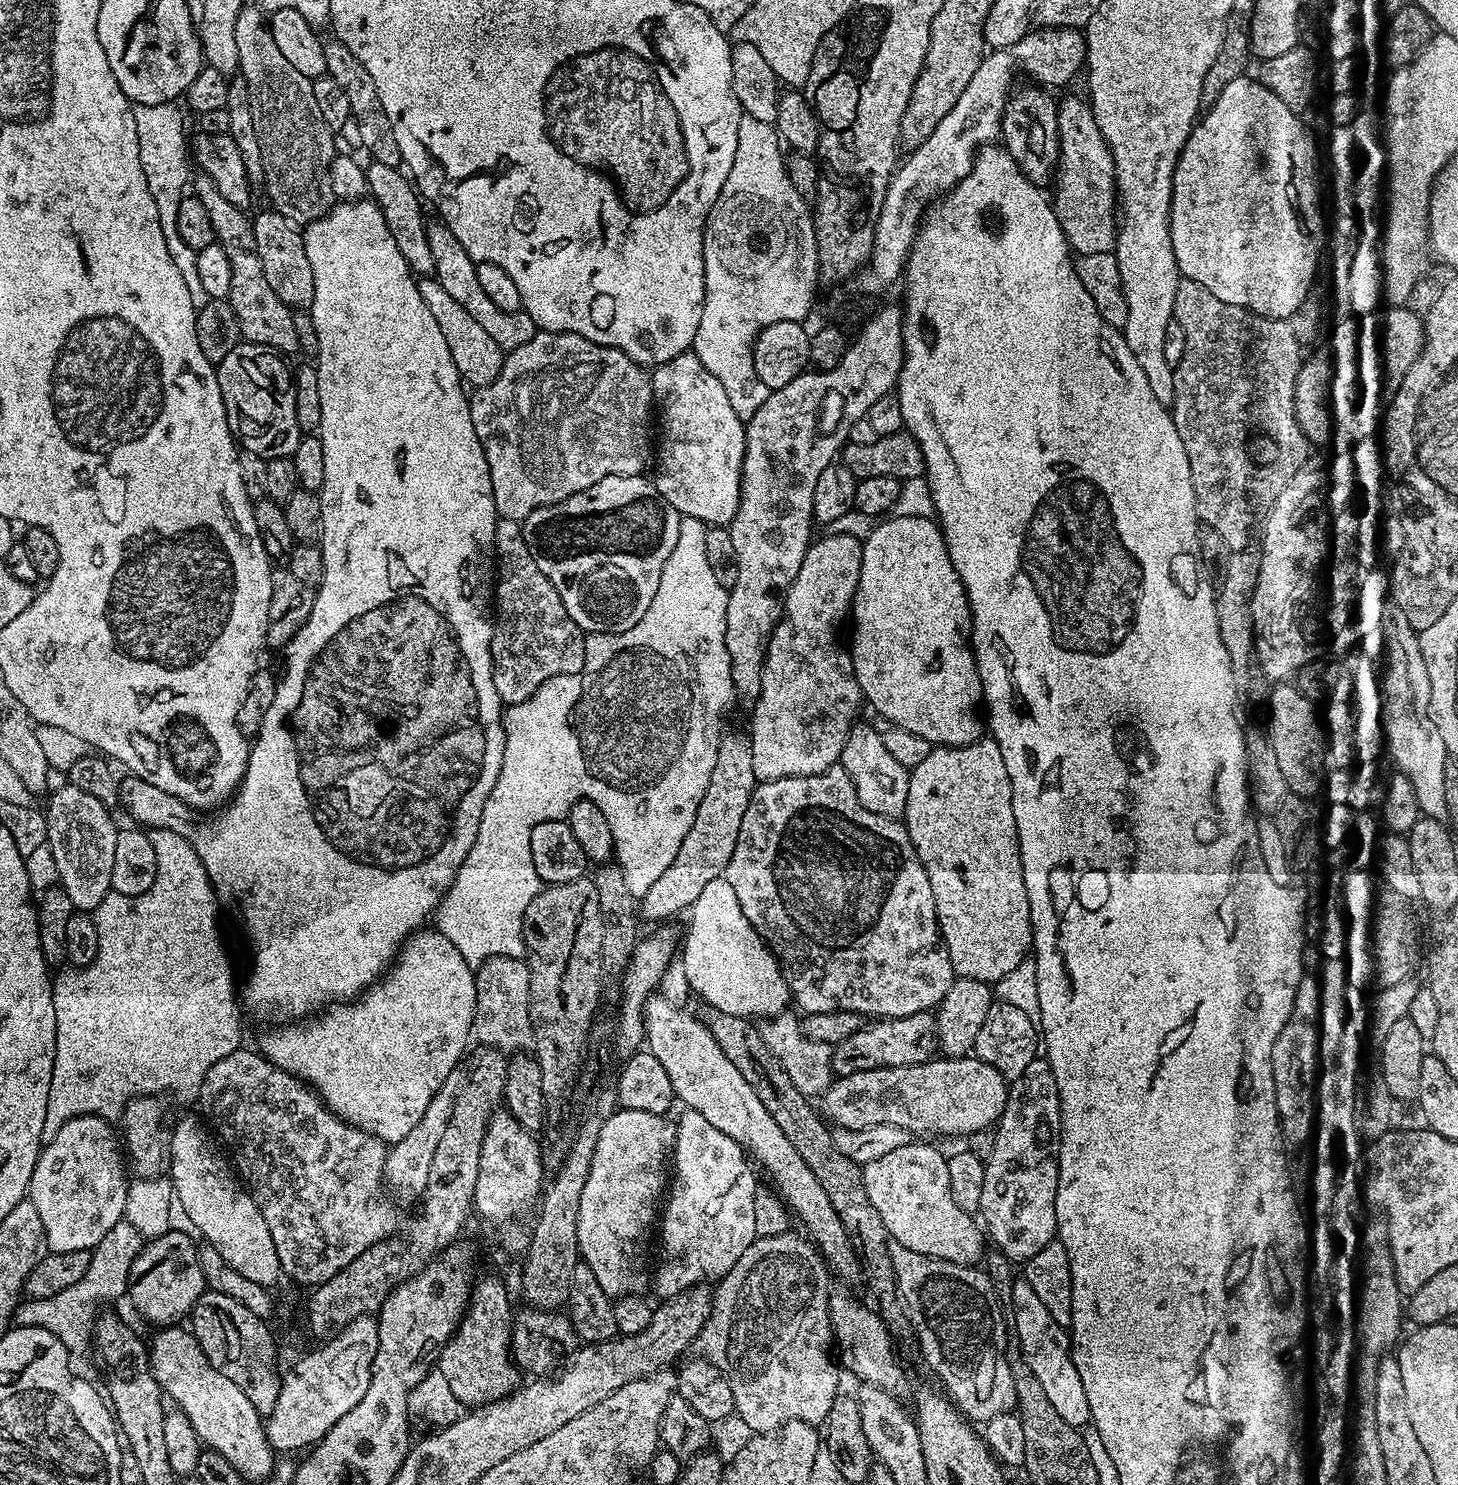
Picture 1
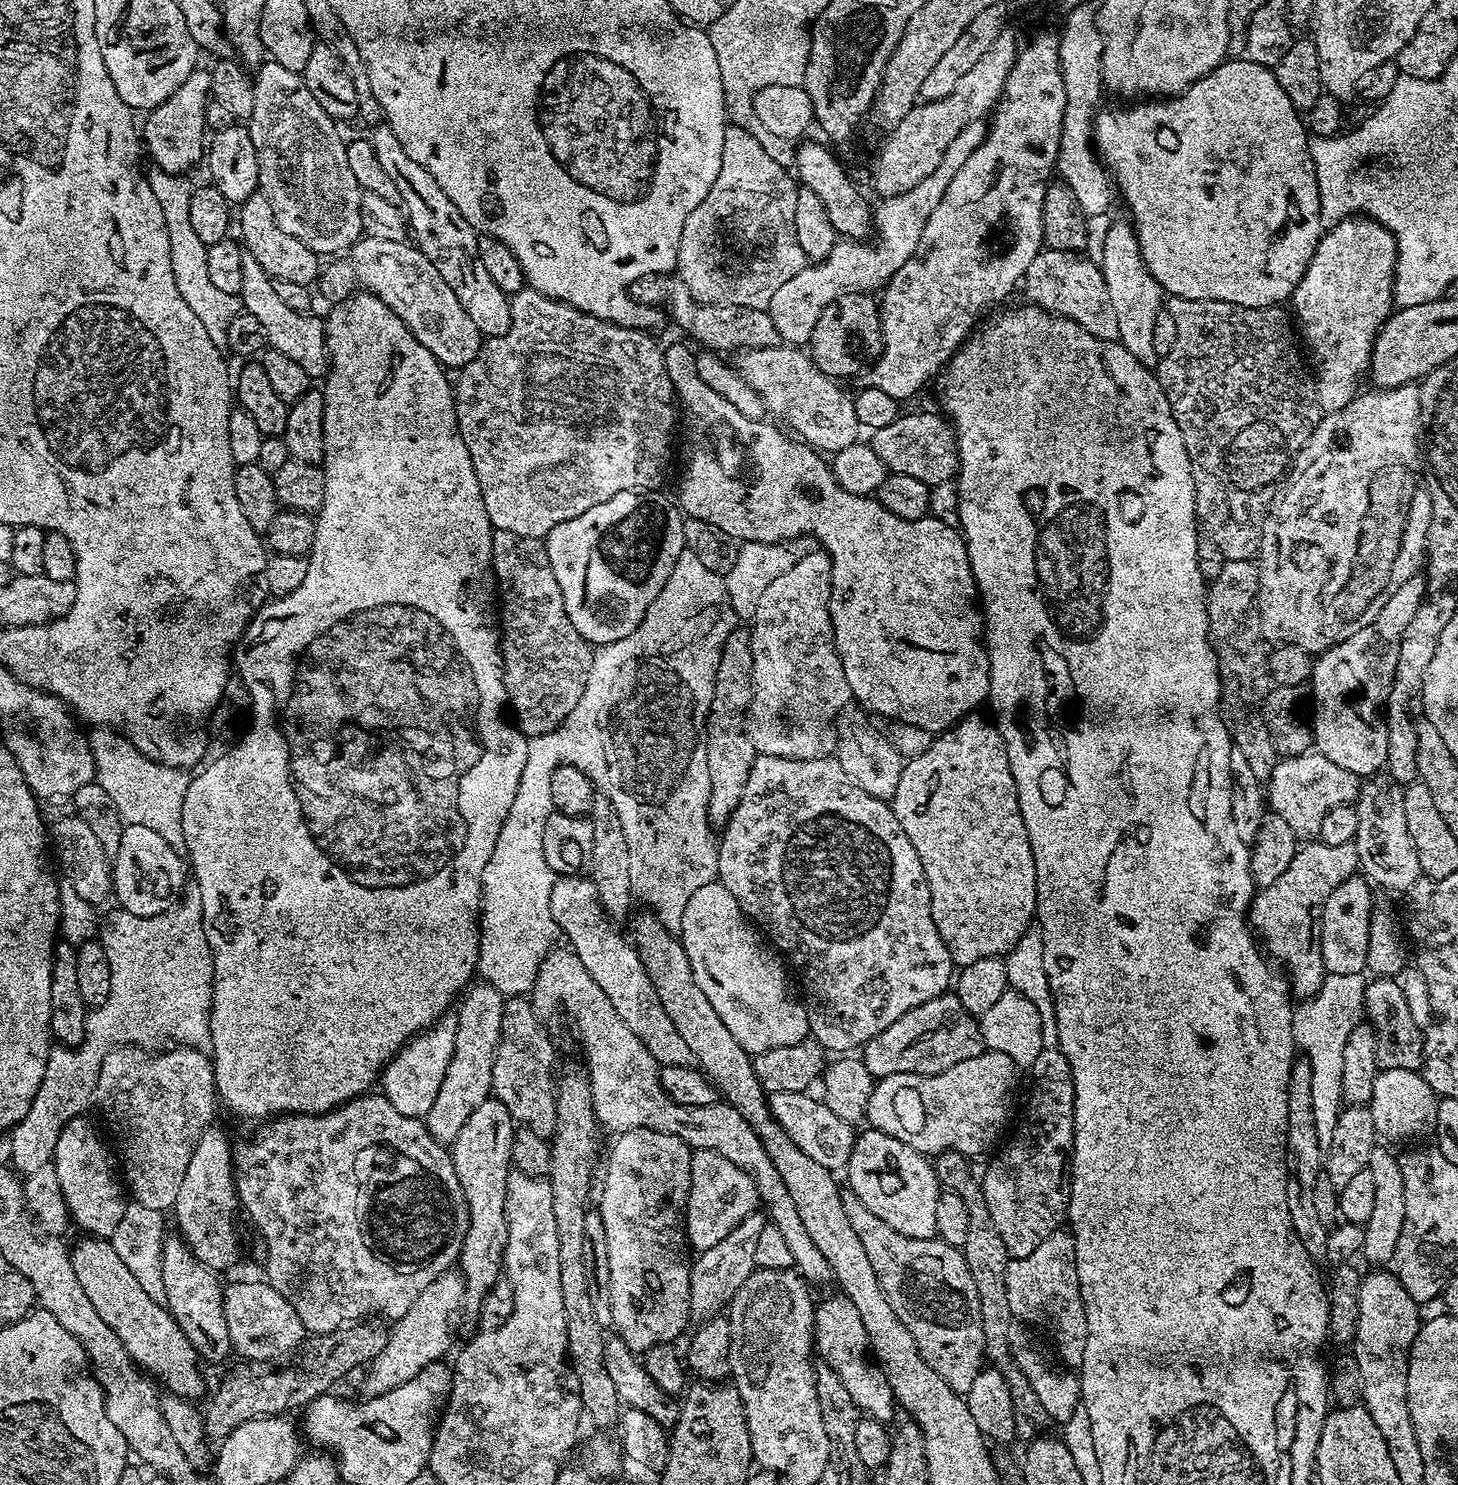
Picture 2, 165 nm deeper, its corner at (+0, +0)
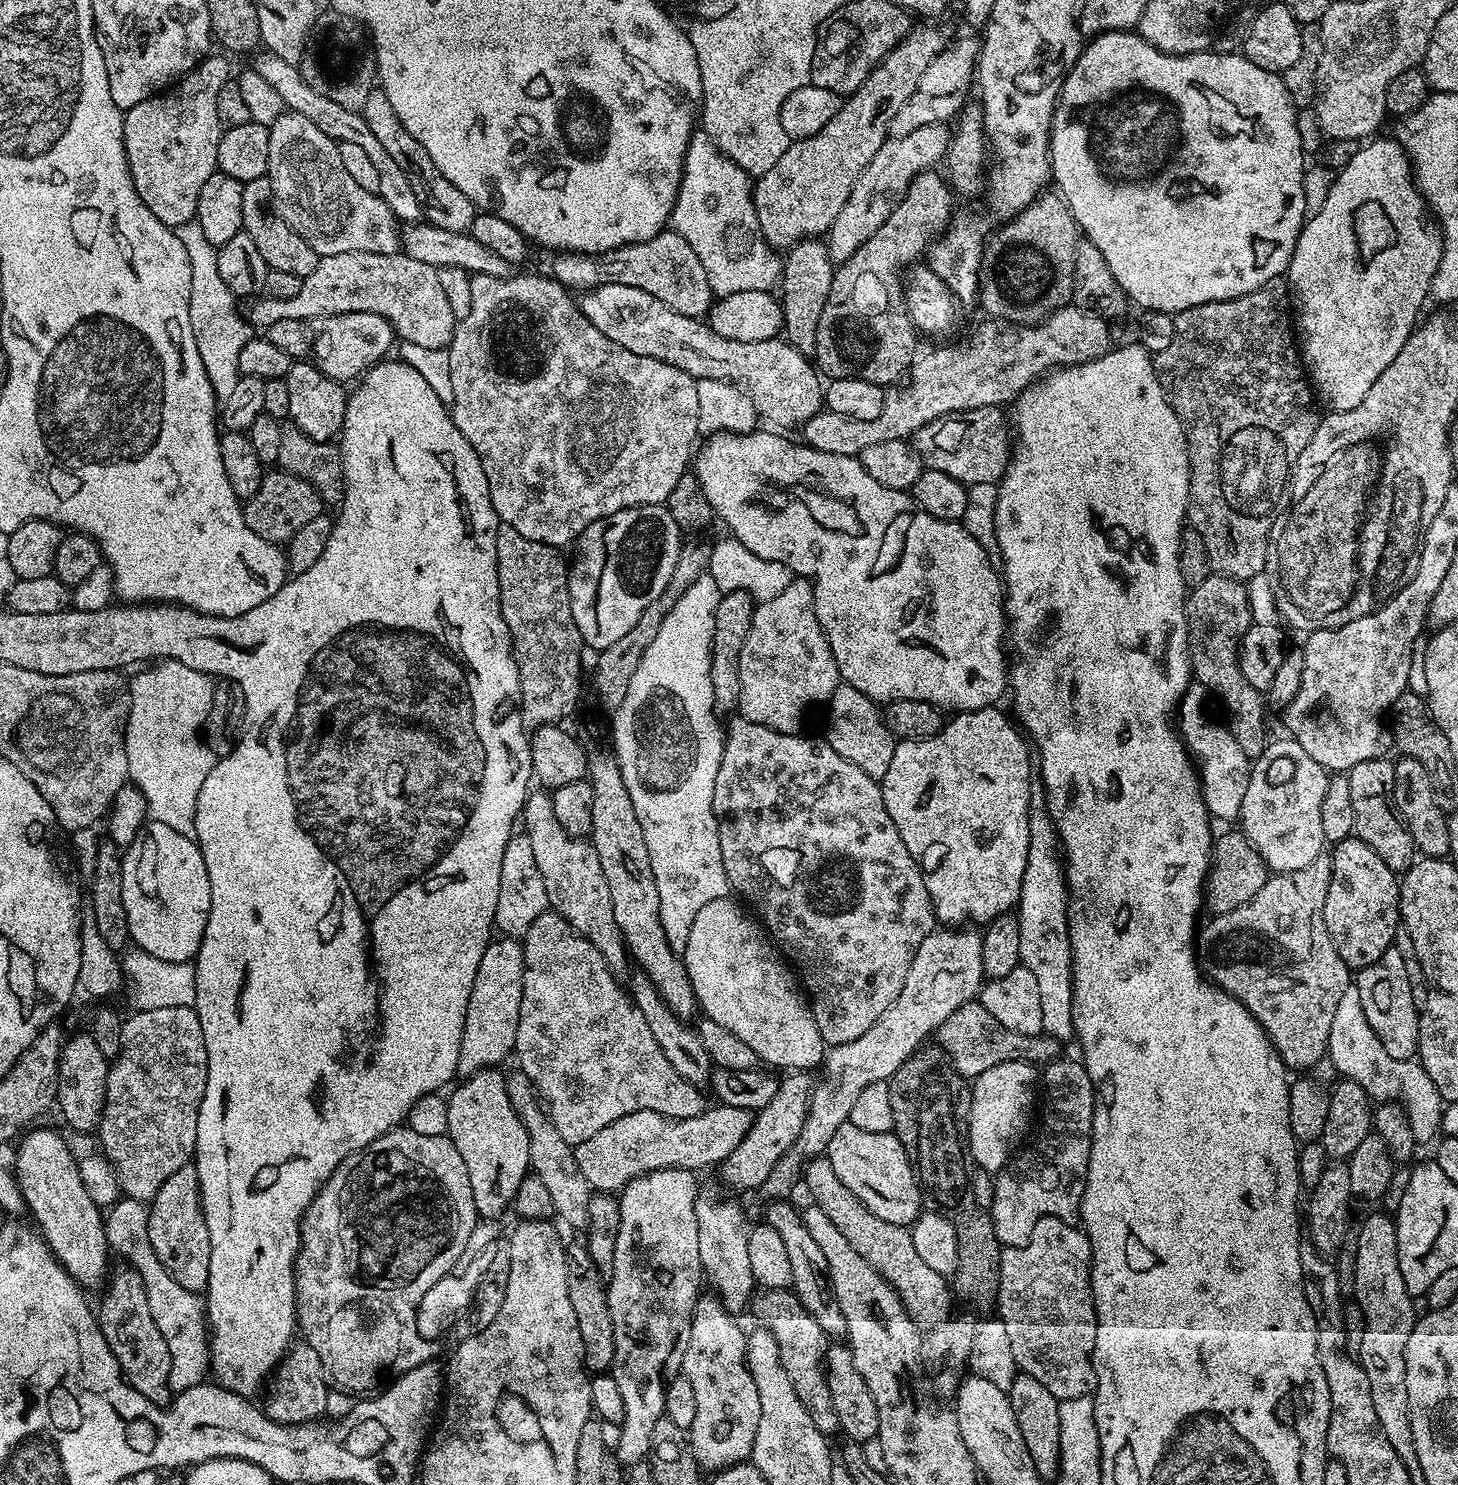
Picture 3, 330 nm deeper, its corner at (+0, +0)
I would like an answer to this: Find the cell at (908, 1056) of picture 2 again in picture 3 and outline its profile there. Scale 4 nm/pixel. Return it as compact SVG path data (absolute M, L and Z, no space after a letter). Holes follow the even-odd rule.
M979 1002L963 1004L958 1010L954 1010L954 1014L950 1014L950 1018L946 1018L946 1022L936 1028L934 1040L940 1043L941 1050L952 1063L949 1065L961 1078L975 1078L990 1070L990 1066L1015 1060L1026 1060L1030 1064L1043 1066L1057 1059L1062 1048L1061 1041L1052 1036L1027 1036L1014 1030L1006 1030L1006 1026L1002 1026L998 1018L994 1018L994 1014L990 1014L990 1010L986 1010L986 1006Z

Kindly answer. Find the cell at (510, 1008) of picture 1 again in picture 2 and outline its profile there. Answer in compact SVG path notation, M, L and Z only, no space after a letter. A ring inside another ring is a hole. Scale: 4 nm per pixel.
M514 996L504 1001L502 1026L500 1027L500 1044L496 1048L494 1070L492 1071L492 1096L510 1110L517 1125L529 1128L534 1134L550 1138L556 1133L556 1084L554 1081L554 1064L552 1068L552 1048L548 1045L548 1036L540 1029L541 1017L532 1008L531 999Z

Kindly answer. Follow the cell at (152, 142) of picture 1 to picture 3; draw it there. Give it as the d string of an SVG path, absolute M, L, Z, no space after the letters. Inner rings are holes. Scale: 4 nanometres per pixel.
M191 220L180 224L175 231L190 259L190 324L194 340L198 344L199 357L206 366L207 377L210 378L216 399L223 402L230 398L240 380L238 357L246 342L252 338L252 328L249 321L241 313L240 317L236 310L237 299L218 272L217 249L207 241L202 226Z

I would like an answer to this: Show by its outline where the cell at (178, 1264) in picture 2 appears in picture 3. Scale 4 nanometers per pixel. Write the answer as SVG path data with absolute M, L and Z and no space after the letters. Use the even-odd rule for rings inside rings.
M195 1163L182 1166L182 1170L170 1174L170 1178L162 1182L162 1190L154 1194L148 1212L150 1246L158 1262L166 1266L170 1278L174 1278L178 1286L203 1293L210 1276L210 1230L206 1230Z

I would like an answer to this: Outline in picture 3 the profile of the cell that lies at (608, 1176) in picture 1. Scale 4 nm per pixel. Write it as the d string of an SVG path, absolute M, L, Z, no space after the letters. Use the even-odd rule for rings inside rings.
M680 1168L658 1169L634 1177L618 1192L620 1221L618 1242L614 1242L614 1262L607 1281L608 1305L612 1319L612 1366L610 1374L622 1394L624 1417L618 1425L620 1437L614 1444L614 1456L621 1465L641 1463L650 1450L654 1422L665 1416L669 1381L681 1371L686 1342L690 1338L692 1311L702 1284L698 1258L698 1216L694 1214L698 1195L695 1171Z

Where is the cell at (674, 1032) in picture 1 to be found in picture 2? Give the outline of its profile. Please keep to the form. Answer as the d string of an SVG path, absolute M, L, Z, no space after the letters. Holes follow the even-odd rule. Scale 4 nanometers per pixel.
M587 875L561 876L553 883L550 894L550 914L560 927L563 939L570 945L576 957L590 970L594 982L602 986L602 994L610 998L618 1018L638 1034L638 1038L654 1054L657 1065L693 1063L690 1046L674 1030L674 1022L662 1010L662 1002L658 1002L658 994L654 994L654 986L642 966L642 958L638 958L635 947L627 935L619 932L619 927L606 914L602 902L598 898L598 890Z

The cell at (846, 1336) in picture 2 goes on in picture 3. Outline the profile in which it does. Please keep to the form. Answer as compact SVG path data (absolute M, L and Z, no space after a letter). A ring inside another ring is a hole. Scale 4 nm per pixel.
M788 1198L778 1200L768 1200L763 1223L773 1228L782 1238L786 1255L790 1262L790 1274L792 1275L791 1291L794 1292L802 1306L814 1318L815 1322L821 1326L826 1336L829 1338L840 1338L846 1333L846 1318L842 1318L842 1310L832 1293L832 1286L828 1283L828 1267L826 1258L822 1255L822 1250L818 1247L818 1242L814 1242L810 1232L806 1230L804 1219L792 1206L793 1201Z

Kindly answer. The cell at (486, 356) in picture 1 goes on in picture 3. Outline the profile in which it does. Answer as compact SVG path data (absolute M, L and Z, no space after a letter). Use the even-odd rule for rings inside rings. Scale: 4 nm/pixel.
M402 251L394 254L343 252L322 256L318 266L314 266L312 273L304 277L302 290L298 290L294 298L279 300L265 295L253 299L251 304L252 309L246 312L247 319L260 330L267 330L271 324L278 322L278 318L319 322L326 316L369 312L382 314L382 318L392 323L393 333L399 339L401 336L404 344L427 348L447 349L458 323L442 290L442 282L438 282L437 269L405 256Z

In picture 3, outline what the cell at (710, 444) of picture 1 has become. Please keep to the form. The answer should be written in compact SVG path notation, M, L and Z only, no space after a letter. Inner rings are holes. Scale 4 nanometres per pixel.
M753 430L750 432L713 432L707 437L708 440L699 445L698 451L694 456L694 475L696 481L700 483L702 494L706 498L706 502L710 502L715 519L720 520L728 527L727 531L735 536L738 542L742 542L742 546L746 546L746 550L754 550L754 554L758 554L758 558L770 558L774 562L782 562L782 566L789 568L797 577L803 578L811 582L812 593L814 594L814 610L816 617L820 623L820 629L826 634L830 650L836 659L836 665L840 671L840 679L845 684L854 686L858 690L862 690L862 694L866 694L870 699L877 702L887 702L889 700L921 700L922 702L930 702L934 707L947 710L949 713L959 714L961 712L973 712L979 708L990 708L997 703L996 699L1000 695L1005 695L1006 685L1008 684L1008 674L1006 671L1006 652L1000 649L1000 639L1003 641L1006 636L1006 617L1004 615L1004 581L1001 573L998 571L997 565L990 562L990 558L986 554L986 550L982 550L982 546L978 546L978 542L974 542L974 538L970 538L970 534L964 529L963 523L954 520L939 520L930 514L926 514L916 504L908 492L899 492L893 488L882 486L878 482L874 482L874 478L870 478L870 474L866 474L866 470L862 467L859 459L854 456L843 456L842 454L826 454L822 450L814 450L803 442L795 444L792 440L787 440L784 435L776 430L768 430L772 432L760 432L761 430Z

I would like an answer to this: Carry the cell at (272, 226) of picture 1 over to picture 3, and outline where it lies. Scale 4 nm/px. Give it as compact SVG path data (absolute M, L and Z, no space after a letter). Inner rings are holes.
M268 175L262 178L254 178L246 182L242 190L242 222L244 223L243 232L250 234L250 239L254 241L254 246L258 246L258 254L266 258L269 268L283 270L290 274L298 274L306 277L312 273L314 266L318 266L320 256L280 216L279 211L274 207L272 198L272 183Z

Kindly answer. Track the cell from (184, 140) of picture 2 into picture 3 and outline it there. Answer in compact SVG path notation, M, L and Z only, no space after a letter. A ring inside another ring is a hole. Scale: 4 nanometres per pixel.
M205 55L192 71L177 79L174 86L148 100L138 102L124 112L124 149L138 198L142 198L146 206L150 206L154 218L158 218L173 230L195 217L198 194L202 194L206 178L218 171L216 159L222 131L218 118L218 90L222 90L222 86L229 83L230 76L227 60L229 57L212 55Z

